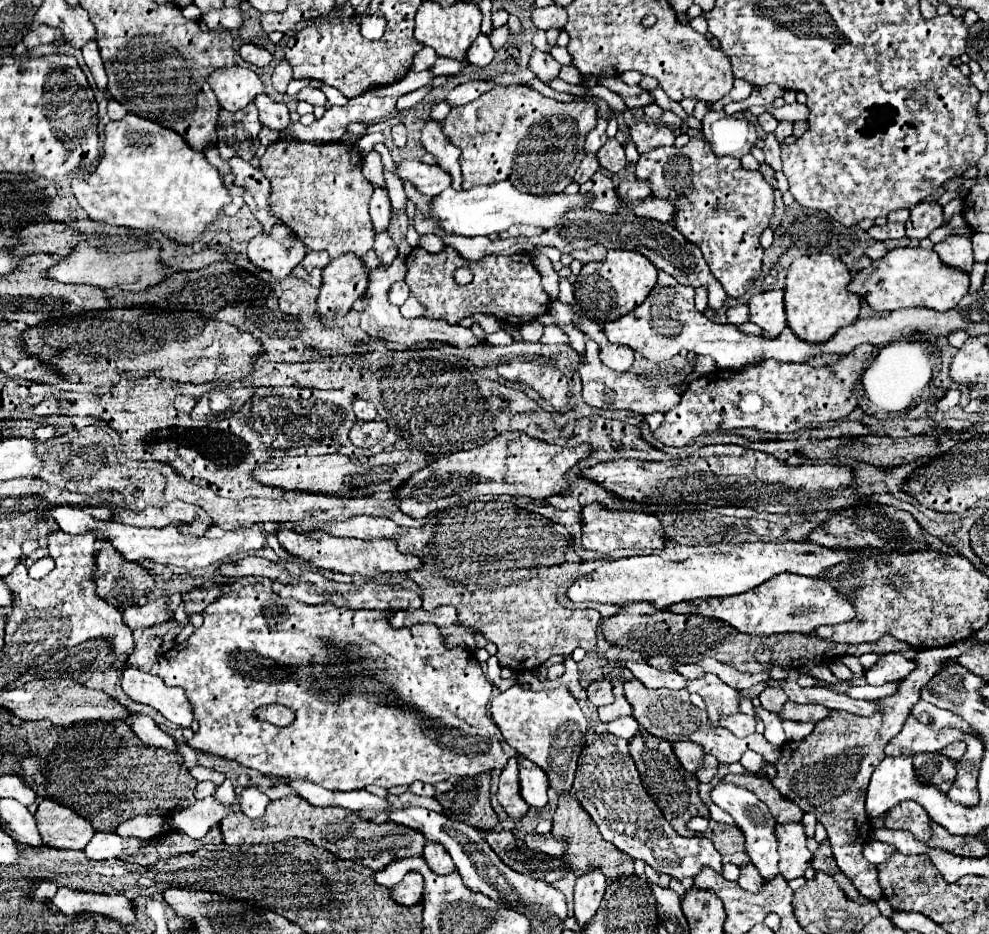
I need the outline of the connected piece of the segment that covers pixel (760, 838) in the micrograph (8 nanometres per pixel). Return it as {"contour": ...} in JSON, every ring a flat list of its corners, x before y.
{"contour":[[719,782,711,790,711,800,719,808,723,808,737,822,737,826,741,828,741,832,745,834,747,854,749,854,751,862,755,864,755,868,761,872,761,876,765,880,769,880,769,876,779,874,779,868,777,868,777,862,779,862,779,854,777,854,777,834,773,834,777,822,771,816,769,808,753,792,749,792,749,790,741,788,741,786,735,786,735,784,725,784,725,782]]}

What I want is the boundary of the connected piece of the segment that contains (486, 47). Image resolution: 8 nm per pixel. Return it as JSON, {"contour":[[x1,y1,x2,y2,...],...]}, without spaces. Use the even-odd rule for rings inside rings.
{"contour":[[479,34,479,38,471,44,471,48,467,50,467,60,479,68,487,66,495,56,495,50,489,42,489,36,487,34]]}

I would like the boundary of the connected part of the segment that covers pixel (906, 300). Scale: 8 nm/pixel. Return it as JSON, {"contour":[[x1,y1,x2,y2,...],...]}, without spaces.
{"contour":[[895,248,881,260,875,260,871,266,859,270,853,276,849,290,865,298,877,312,893,312,911,306,949,310,969,292,969,274,963,270,953,270,953,266,945,266,935,250]]}

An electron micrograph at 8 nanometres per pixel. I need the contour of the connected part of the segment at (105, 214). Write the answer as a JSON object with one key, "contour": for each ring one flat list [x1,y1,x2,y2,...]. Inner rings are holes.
{"contour":[[127,114,121,120,109,122,105,126,105,146,103,154,97,160,97,166,93,172,81,170,73,178,73,194,83,206,83,210,93,220,103,220,115,226,129,226,129,228,143,228,147,232,163,230,165,234,173,236,177,242,195,242,197,236,203,234,205,226,215,220,215,216,221,212,221,208,231,200,219,170,213,168,205,154,201,150,191,150,183,138,163,128,155,122,149,122,145,118,139,118,135,114]]}

